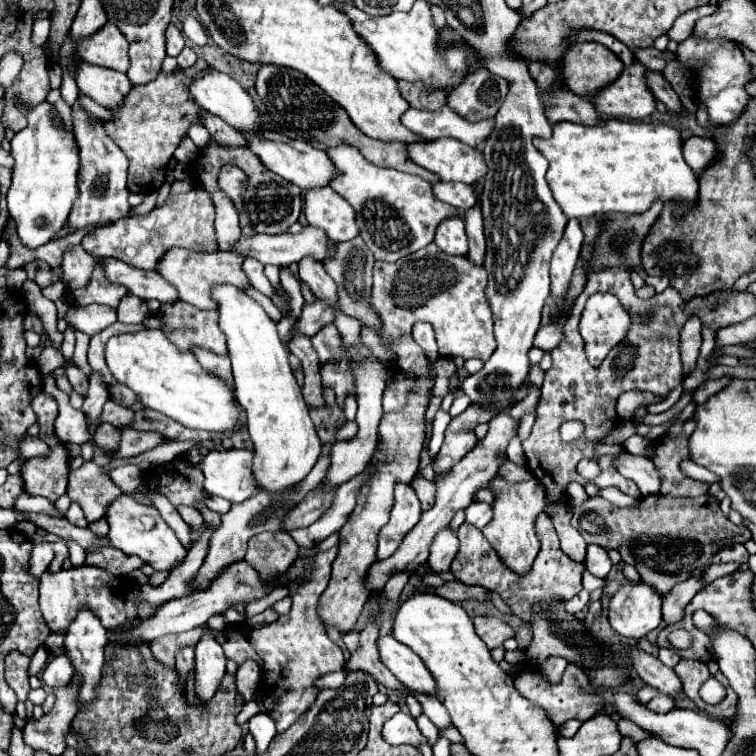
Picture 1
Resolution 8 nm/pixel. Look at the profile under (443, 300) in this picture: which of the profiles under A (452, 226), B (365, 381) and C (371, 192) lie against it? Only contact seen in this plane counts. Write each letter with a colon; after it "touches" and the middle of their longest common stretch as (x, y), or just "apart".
A: touches (447, 253)
B: touches (372, 353)
C: touches (405, 256)

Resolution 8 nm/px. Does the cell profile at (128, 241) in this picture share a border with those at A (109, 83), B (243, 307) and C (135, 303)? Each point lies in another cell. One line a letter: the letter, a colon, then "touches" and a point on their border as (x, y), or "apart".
A: apart
B: apart
C: apart

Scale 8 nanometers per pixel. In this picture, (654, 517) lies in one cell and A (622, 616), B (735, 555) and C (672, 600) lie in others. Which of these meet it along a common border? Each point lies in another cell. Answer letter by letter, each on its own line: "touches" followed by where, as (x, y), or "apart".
A: touches (652, 586)
B: touches (722, 546)
C: touches (675, 584)

